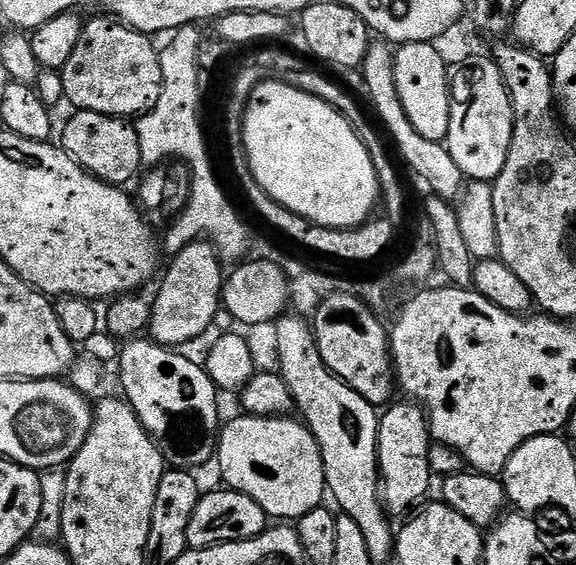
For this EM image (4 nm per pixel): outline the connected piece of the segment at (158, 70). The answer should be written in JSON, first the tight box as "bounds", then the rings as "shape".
{"bounds":[60,16,162,119],"shape":[[[111,16],[96,17],[85,24],[82,39],[78,39],[78,47],[74,47],[74,55],[66,62],[60,73],[64,84],[65,102],[72,104],[73,110],[98,111],[102,115],[139,119],[151,111],[154,103],[158,103],[158,95],[162,95],[162,63],[160,49],[152,46],[153,38],[146,33],[139,33],[128,25]]]}

